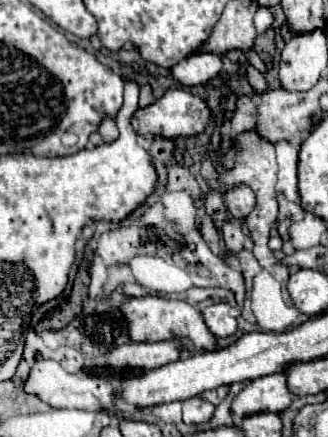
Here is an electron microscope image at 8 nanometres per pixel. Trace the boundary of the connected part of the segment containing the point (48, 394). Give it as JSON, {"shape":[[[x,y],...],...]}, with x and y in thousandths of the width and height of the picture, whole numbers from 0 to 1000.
{"shape":[[[113,824],[88,851],[88,865],[70,879],[70,892],[82,902],[125,911],[137,924],[149,924],[162,934],[235,934],[235,938],[265,938],[265,943],[332,938],[338,920],[357,915],[357,897],[351,897],[357,888],[345,874],[332,874],[320,865],[265,860],[265,856],[247,856],[247,865],[241,865],[241,860],[192,847],[186,833],[168,824]]]}

